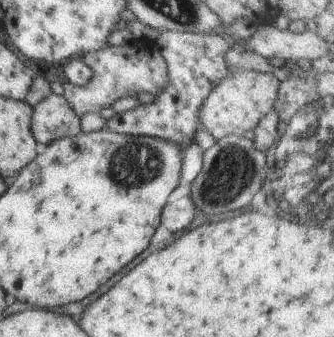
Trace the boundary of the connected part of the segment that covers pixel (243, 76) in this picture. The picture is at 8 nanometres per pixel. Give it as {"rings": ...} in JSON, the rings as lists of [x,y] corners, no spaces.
{"rings":[[[234,70],[228,73],[202,102],[199,109],[201,127],[206,129],[215,141],[234,134],[242,136],[246,131],[254,129],[258,122],[273,110],[278,85],[278,78],[273,73],[256,70]]]}

